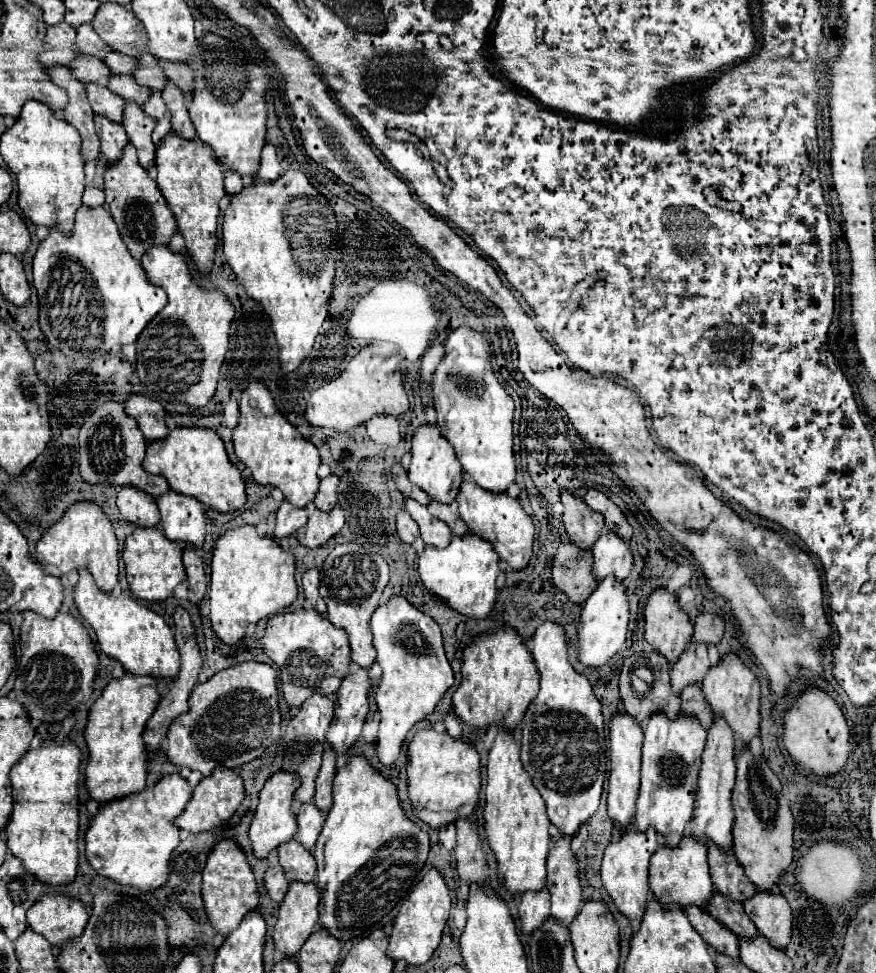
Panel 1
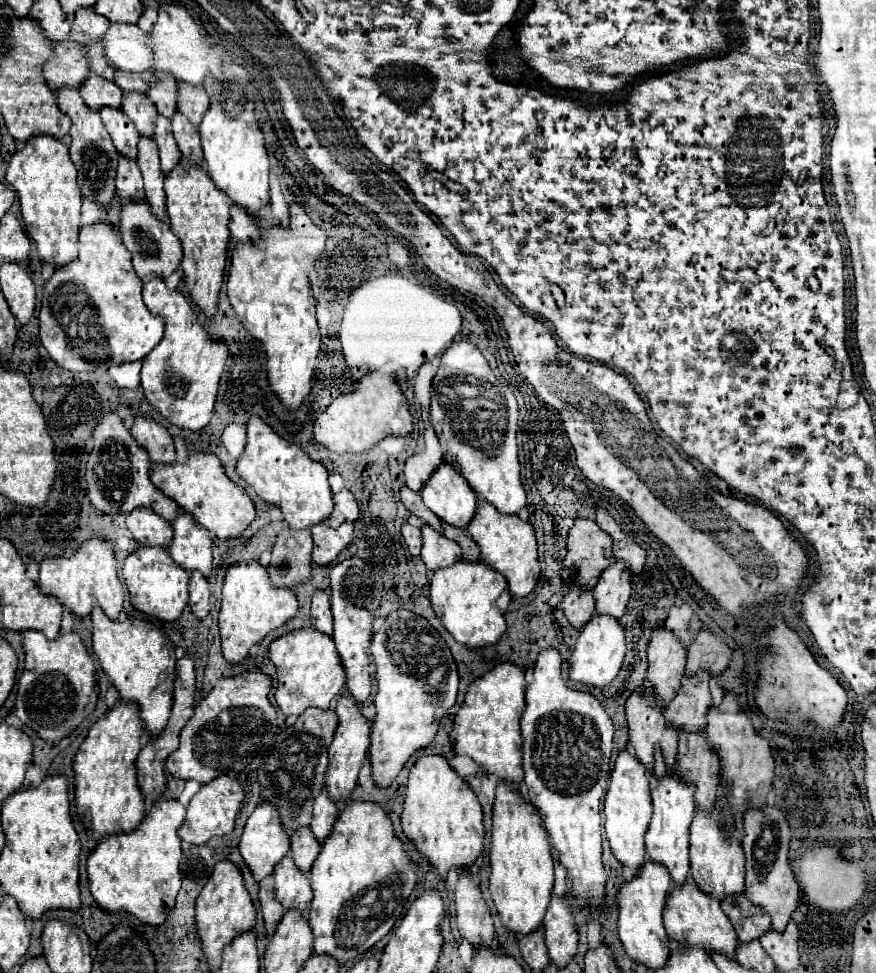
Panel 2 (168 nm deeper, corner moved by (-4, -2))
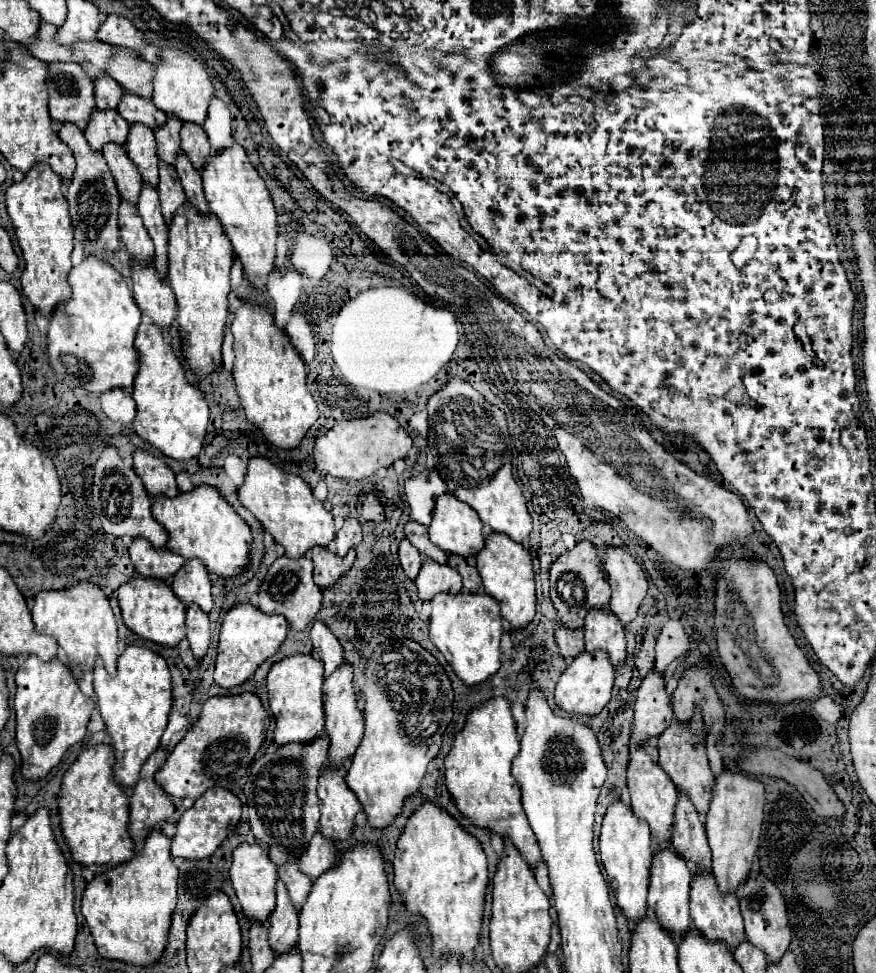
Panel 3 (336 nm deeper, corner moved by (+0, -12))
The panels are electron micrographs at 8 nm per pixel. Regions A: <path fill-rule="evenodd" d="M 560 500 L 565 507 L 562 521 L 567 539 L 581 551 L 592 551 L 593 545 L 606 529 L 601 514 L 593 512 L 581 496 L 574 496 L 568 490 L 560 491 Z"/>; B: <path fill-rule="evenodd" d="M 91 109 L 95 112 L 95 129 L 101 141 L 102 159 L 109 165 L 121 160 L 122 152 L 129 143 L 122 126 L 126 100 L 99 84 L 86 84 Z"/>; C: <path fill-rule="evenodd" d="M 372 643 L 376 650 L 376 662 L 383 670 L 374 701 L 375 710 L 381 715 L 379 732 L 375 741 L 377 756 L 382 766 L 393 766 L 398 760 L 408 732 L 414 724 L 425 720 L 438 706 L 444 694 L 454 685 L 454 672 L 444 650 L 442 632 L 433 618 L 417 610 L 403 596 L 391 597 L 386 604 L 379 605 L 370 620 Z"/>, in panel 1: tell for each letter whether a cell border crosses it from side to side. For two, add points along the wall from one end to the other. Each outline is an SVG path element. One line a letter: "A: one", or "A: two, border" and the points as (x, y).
A: one
B: two, border (95, 115), (100, 114), (121, 124)
C: one

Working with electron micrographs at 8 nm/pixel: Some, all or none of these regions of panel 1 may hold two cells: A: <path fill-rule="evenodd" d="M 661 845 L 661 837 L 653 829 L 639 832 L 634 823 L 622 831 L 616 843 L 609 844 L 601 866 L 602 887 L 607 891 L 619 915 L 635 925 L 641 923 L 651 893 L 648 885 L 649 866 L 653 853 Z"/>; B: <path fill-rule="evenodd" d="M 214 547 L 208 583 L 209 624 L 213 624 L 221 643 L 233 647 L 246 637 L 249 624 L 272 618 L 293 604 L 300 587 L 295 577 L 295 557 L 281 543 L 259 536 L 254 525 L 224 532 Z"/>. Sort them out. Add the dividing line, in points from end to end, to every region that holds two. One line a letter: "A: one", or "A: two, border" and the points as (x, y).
A: one
B: one

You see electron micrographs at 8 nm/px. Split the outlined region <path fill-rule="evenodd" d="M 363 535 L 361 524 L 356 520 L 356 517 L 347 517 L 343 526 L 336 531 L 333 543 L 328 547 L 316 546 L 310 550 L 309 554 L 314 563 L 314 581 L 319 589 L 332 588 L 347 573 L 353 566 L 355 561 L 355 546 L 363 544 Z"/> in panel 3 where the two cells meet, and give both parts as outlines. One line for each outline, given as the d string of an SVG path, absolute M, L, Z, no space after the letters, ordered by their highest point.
M347 517L343 526L336 531L333 543L328 546L328 550L342 558L349 553L349 550L355 549L355 546L363 544L363 535L361 524L356 520L356 517Z
M316 546L310 550L309 554L314 563L314 581L319 589L334 587L336 582L353 566L355 552L351 549L346 556L339 558L334 556L328 547Z

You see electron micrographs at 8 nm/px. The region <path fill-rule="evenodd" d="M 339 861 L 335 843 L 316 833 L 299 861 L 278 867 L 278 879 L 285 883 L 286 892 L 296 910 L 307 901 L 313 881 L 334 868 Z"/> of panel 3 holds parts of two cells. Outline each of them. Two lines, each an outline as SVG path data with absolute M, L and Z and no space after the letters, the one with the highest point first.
M318 832L302 854L298 867L303 874L309 876L310 880L315 881L322 873L334 868L338 861L335 843L323 838Z
M298 861L278 867L278 879L285 883L286 892L296 910L301 911L307 901L314 880L299 870Z

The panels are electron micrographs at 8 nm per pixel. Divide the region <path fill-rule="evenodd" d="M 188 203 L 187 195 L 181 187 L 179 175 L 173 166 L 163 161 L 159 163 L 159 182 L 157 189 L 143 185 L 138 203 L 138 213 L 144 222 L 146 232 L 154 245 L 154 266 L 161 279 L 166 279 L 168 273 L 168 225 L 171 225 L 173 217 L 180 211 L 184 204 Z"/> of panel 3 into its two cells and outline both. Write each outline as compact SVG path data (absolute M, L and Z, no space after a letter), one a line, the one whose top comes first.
M163 161L159 163L159 182L157 186L161 212L165 223L171 225L173 217L188 203L187 195L181 187L179 175L173 166Z
M143 185L138 209L141 221L154 245L154 266L161 279L168 273L168 225L165 223L157 189Z

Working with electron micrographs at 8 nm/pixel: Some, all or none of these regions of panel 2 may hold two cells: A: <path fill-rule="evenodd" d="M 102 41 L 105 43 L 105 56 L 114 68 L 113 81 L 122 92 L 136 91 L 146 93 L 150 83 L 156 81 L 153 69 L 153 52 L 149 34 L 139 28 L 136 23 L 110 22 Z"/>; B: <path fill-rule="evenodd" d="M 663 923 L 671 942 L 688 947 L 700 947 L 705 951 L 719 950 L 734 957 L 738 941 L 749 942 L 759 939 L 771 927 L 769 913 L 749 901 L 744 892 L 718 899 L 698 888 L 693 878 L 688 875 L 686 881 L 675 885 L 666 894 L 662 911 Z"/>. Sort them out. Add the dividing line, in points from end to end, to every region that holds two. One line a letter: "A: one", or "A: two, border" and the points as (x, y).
A: two, border (114, 69), (123, 69), (130, 72), (146, 69), (151, 71)
B: two, border (720, 899), (719, 904), (722, 912), (728, 918), (738, 940)

